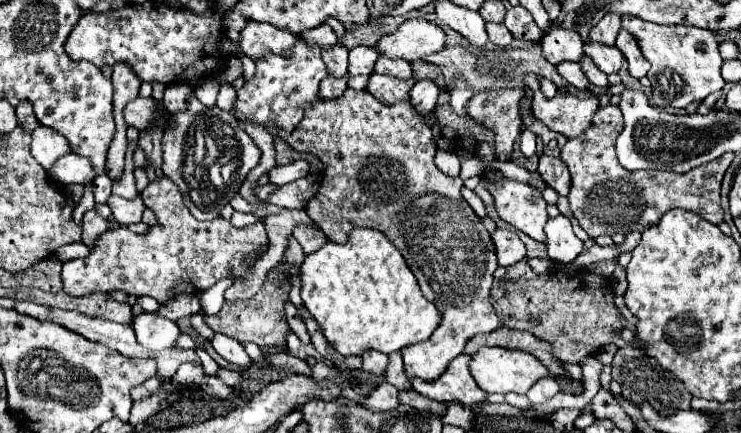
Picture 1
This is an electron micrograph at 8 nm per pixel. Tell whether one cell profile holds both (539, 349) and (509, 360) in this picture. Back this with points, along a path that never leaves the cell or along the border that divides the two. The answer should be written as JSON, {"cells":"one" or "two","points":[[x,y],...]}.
{"cells":"two","points":[[472,356],[487,346],[525,351],[537,357],[548,368],[551,376]]}

